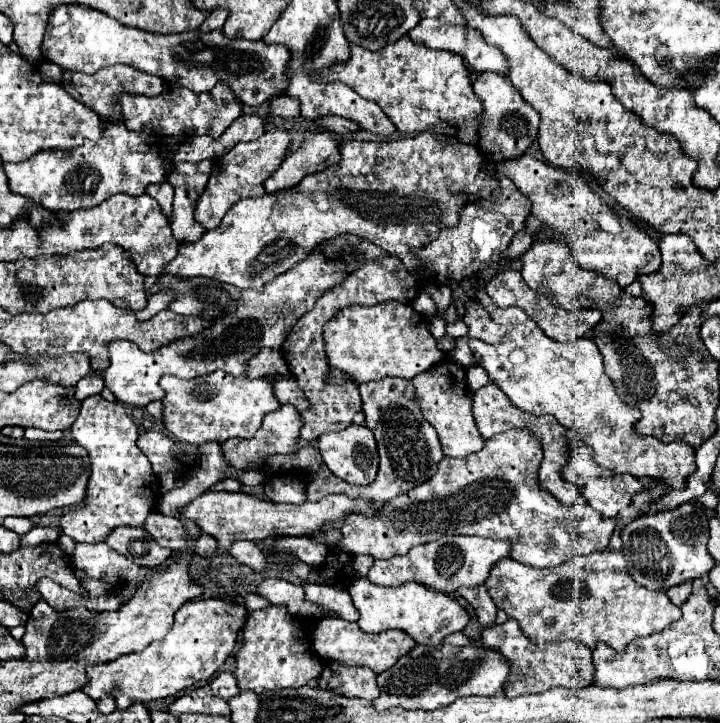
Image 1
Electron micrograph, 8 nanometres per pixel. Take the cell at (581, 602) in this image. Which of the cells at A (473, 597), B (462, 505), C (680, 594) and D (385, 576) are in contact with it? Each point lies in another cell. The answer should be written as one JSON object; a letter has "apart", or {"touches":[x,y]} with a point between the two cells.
{"A":{"touches":[491,597]},"B":{"touches":[558,563]},"C":{"touches":[671,601]},"D":{"touches":[493,566]}}

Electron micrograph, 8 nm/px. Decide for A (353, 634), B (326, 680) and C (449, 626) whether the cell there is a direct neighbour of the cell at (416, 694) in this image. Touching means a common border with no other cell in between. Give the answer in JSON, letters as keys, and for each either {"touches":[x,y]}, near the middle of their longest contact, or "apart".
{"A":{"touches":[397,661]},"B":{"touches":[378,688]},"C":{"touches":[429,644]}}

